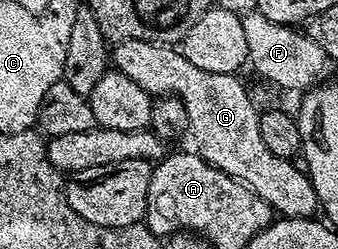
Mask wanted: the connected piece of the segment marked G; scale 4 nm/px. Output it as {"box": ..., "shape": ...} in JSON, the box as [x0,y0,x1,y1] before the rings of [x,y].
{"box":[112,40,319,218],"shape":[[[144,40],[113,43],[112,66],[152,96],[179,98],[188,112],[188,134],[194,137],[196,153],[220,172],[245,184],[270,205],[275,215],[314,218],[319,213],[316,188],[310,175],[297,161],[276,156],[264,144],[258,123],[259,107],[254,107],[238,74],[204,72],[204,68],[196,68],[192,60],[185,58],[181,49]]]}

